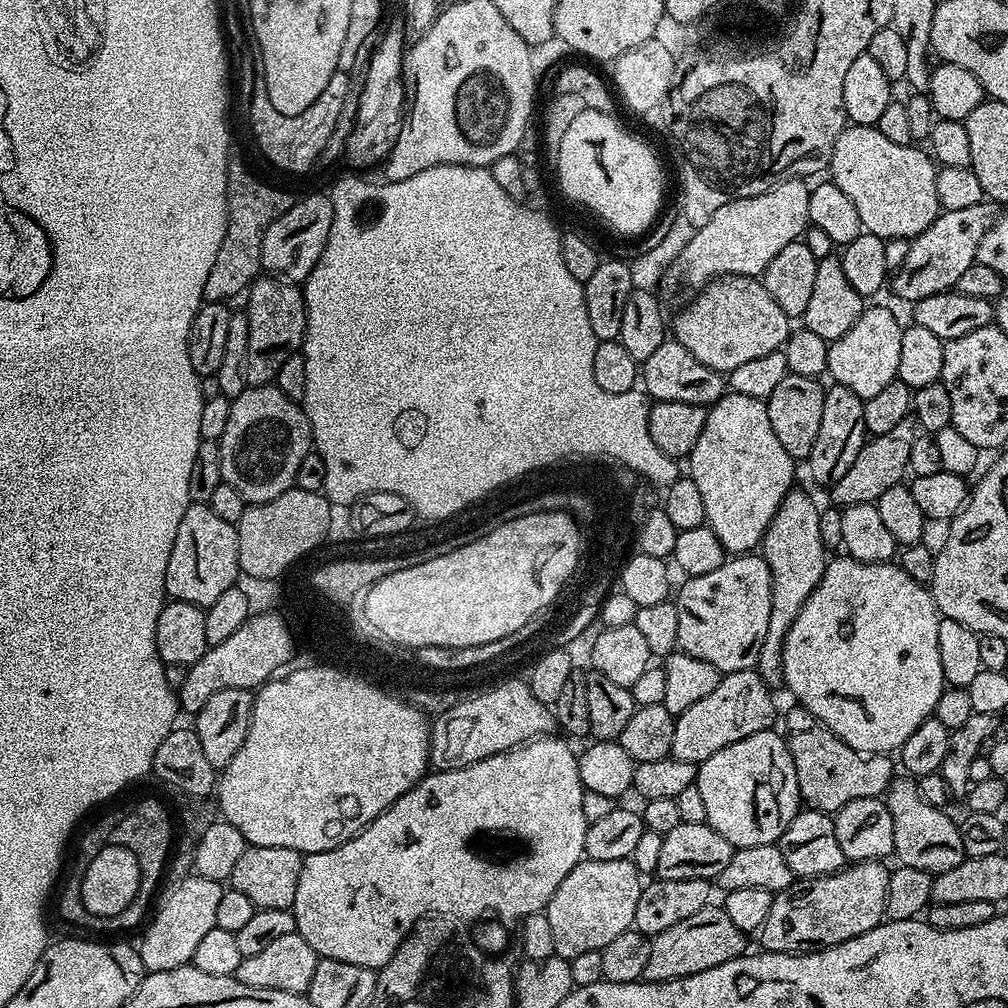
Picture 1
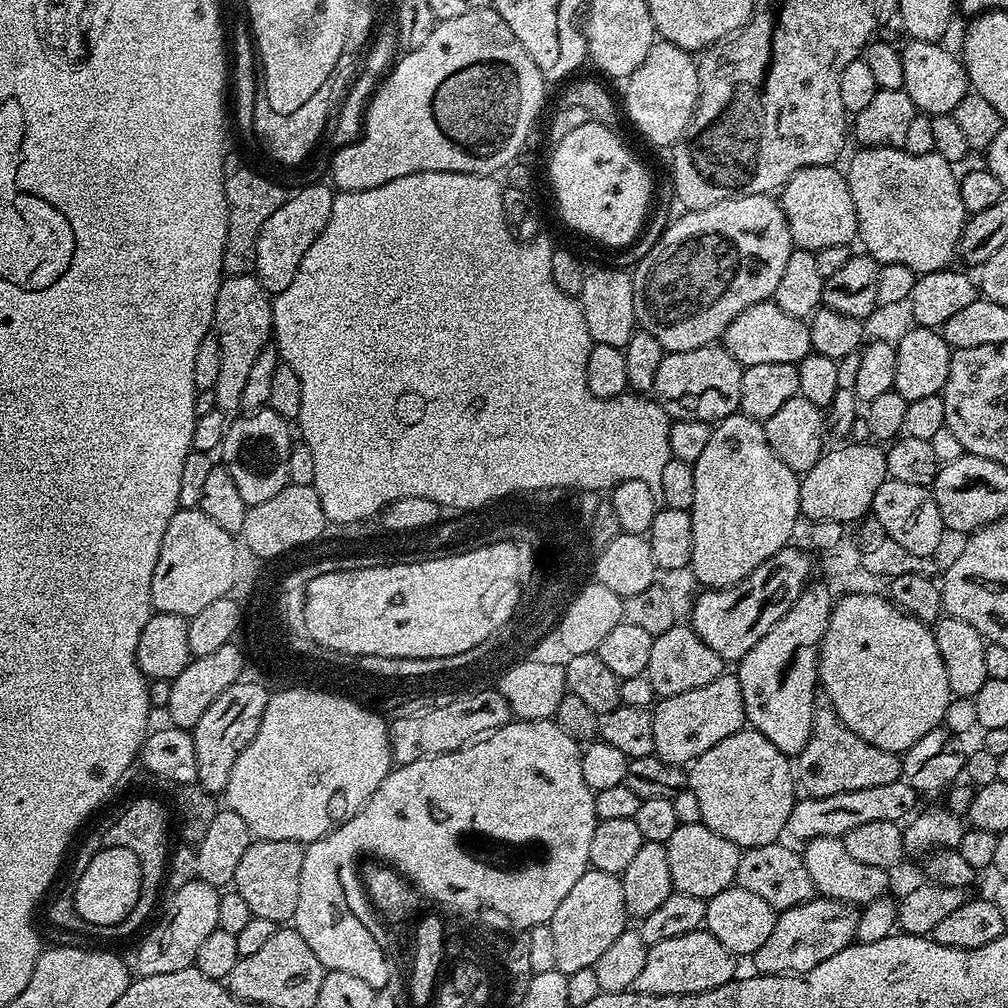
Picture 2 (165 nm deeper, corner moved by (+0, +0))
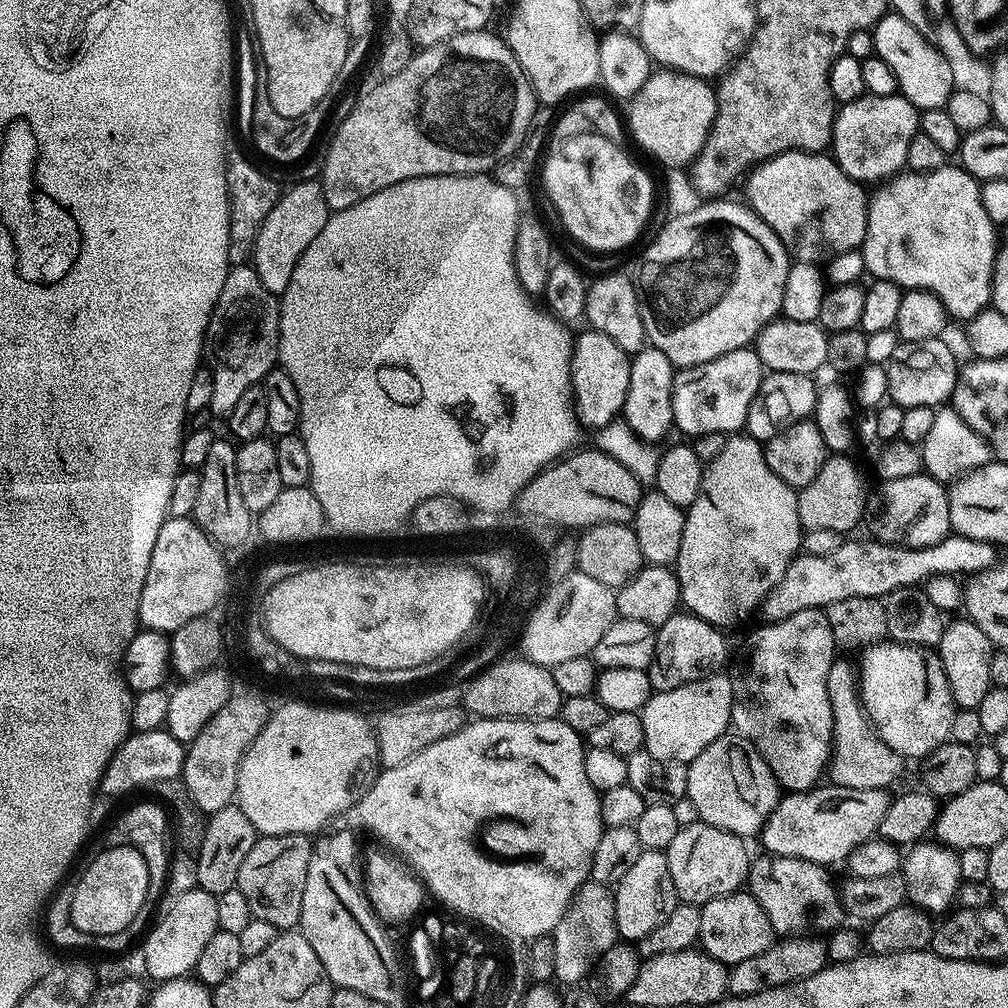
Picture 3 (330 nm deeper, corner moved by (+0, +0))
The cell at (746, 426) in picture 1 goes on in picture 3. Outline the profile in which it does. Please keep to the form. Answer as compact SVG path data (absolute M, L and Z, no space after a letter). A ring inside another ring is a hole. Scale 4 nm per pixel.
M732 434L728 436L727 446L723 448L722 454L718 458L707 461L704 470L704 481L700 487L700 493L694 503L686 509L684 518L684 529L682 530L682 546L678 550L678 558L674 565L674 571L678 582L680 583L680 598L683 607L692 615L702 618L706 622L710 622L715 628L721 630L729 630L735 624L740 624L752 611L761 607L762 601L769 593L782 582L786 570L792 565L792 561L796 559L801 551L802 527L799 520L797 489L790 487L786 482L782 482L780 478L768 466L766 466L766 458L764 457L764 449L761 441L758 441L747 434Z

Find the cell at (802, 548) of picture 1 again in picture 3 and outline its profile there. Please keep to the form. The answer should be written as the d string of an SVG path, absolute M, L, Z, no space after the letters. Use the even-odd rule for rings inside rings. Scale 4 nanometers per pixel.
M819 608L798 610L798 614L790 614L790 618L773 620L765 625L749 638L748 657L740 673L732 676L731 727L756 747L781 789L807 792L821 783L820 775L823 772L825 775L834 752L832 706L826 690L826 678L838 655L838 647L830 622Z

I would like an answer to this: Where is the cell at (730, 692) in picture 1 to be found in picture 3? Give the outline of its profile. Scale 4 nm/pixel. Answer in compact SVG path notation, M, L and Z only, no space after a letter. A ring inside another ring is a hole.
M726 674L707 676L698 682L690 682L686 686L678 686L678 690L653 692L652 697L644 703L640 712L642 730L644 731L643 751L654 754L654 758L673 760L679 764L691 764L710 742L729 731L732 722L732 676Z

